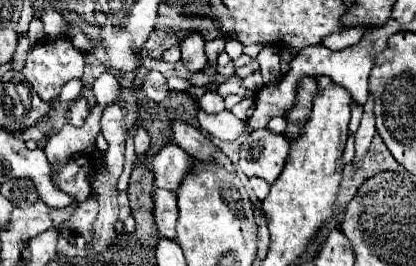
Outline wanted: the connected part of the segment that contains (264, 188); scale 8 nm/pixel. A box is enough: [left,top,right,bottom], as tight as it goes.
[250,177,270,201]

